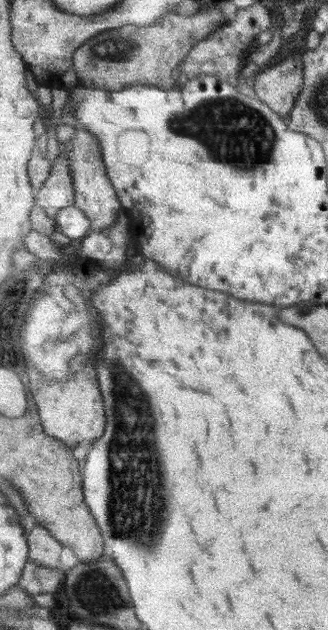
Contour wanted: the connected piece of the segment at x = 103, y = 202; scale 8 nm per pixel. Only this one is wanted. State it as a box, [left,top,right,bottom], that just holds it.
[64,127,122,229]

